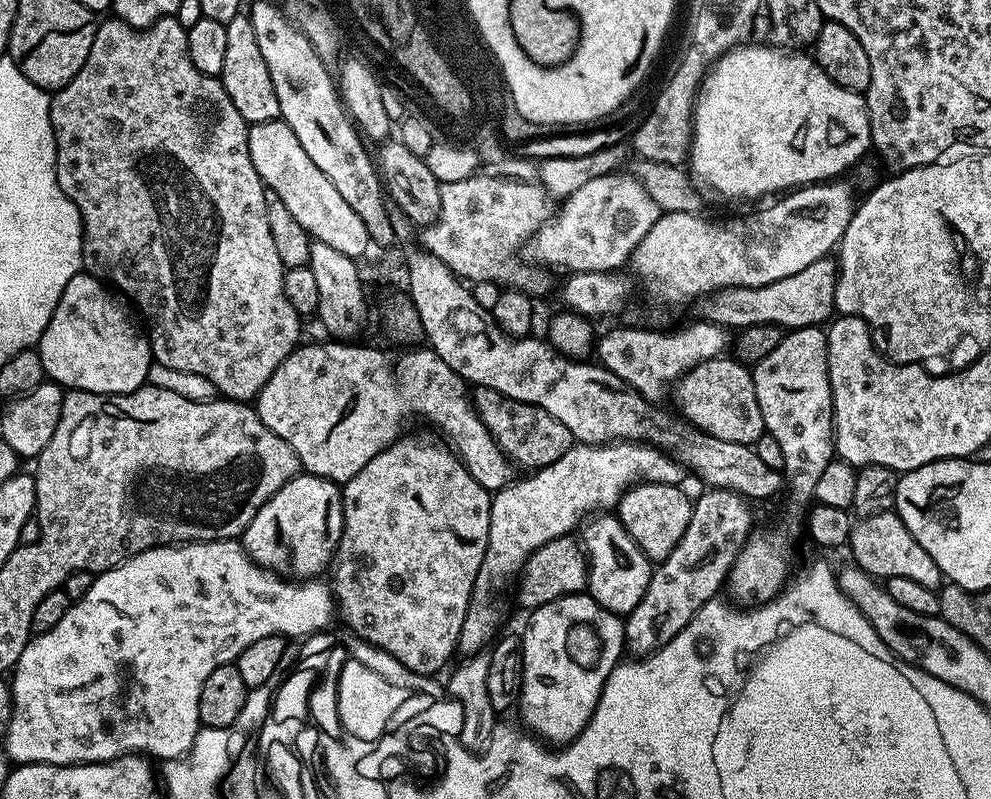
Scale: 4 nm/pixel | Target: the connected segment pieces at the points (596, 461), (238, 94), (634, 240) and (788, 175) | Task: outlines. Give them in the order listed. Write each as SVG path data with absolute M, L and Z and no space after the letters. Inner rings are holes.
M576 442L573 443L570 450L566 450L566 454L562 454L562 458L558 458L558 462L550 462L550 466L537 468L525 476L528 476L525 480L513 479L512 483L500 489L492 497L488 553L484 555L484 561L478 570L478 578L474 582L472 591L472 601L466 618L462 622L458 645L461 657L467 658L483 652L497 639L501 629L499 630L500 608L496 605L496 592L502 591L508 583L511 585L519 577L521 568L530 558L530 554L534 554L534 550L538 550L538 546L546 546L546 542L550 542L554 538L569 535L573 531L571 528L576 523L579 525L585 518L591 517L601 510L615 509L619 505L621 496L634 484L679 485L680 479L686 476L686 469L667 451L647 442L609 442L606 444Z
M251 15L235 16L226 24L226 63L222 65L219 79L224 83L226 94L230 94L230 102L234 102L238 114L242 114L249 126L281 119L278 94L274 94L274 82L270 70L266 70L266 58L262 58Z
M631 174L594 178L590 182L585 182L579 190L574 190L574 194L563 197L561 204L564 205L561 208L559 205L554 215L528 239L528 243L522 249L522 256L529 264L547 266L552 270L565 268L565 273L568 274L614 272L623 269L638 242L646 238L650 226L654 226L654 222L658 222L662 215L658 202L654 202L654 198L646 194L646 186L642 186L642 182Z
M753 42L732 51L724 53L711 68L707 76L700 84L700 90L696 94L696 107L692 110L692 146L690 149L690 172L701 185L713 188L720 196L728 200L756 200L759 196L771 197L773 194L784 194L789 190L795 190L806 184L828 182L839 172L844 172L855 160L864 156L864 151L872 148L872 135L870 134L870 122L868 121L868 101L859 92L851 92L838 82L834 82L822 70L822 66L811 55L803 56L800 50L785 50L773 48L763 42Z

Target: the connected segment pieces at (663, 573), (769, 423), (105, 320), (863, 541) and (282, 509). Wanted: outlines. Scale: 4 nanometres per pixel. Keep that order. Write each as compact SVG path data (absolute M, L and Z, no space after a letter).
M708 488L700 497L695 497L690 526L682 542L653 567L650 586L646 586L642 602L638 602L624 620L624 642L633 657L649 656L666 646L706 602L721 595L742 546L754 531L752 508L749 501L729 488Z
M820 326L791 329L766 358L754 365L751 373L764 431L774 437L782 449L788 512L803 517L813 503L818 478L834 459L827 331Z
M83 270L77 272L70 282L66 282L66 290L62 290L62 298L58 298L58 306L38 345L45 377L68 390L107 396L126 394L144 387L150 366L154 363L152 346L141 325L132 321L127 307L129 305L105 281L89 276Z
M895 511L883 512L857 519L852 526L852 536L848 539L847 547L852 548L855 567L868 573L873 578L911 578L921 586L939 589L942 577L934 558L918 546L918 538L906 530L902 518Z
M296 476L254 514L242 533L244 549L260 568L297 582L310 580L327 569L336 554L344 525L344 497L341 485L321 476Z

